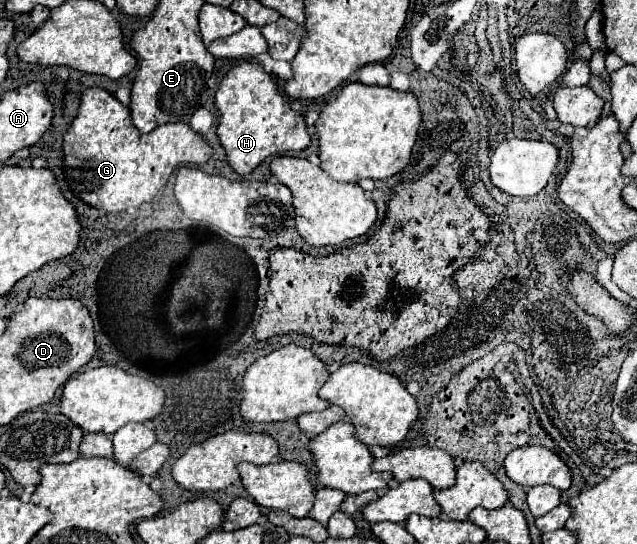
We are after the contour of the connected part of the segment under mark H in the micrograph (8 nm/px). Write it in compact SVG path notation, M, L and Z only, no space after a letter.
M253 61L237 63L225 73L215 93L215 107L219 111L217 137L225 149L227 163L237 175L249 175L271 155L301 151L311 143L303 115L289 107L287 97L273 81L273 75L265 73L263 67Z

